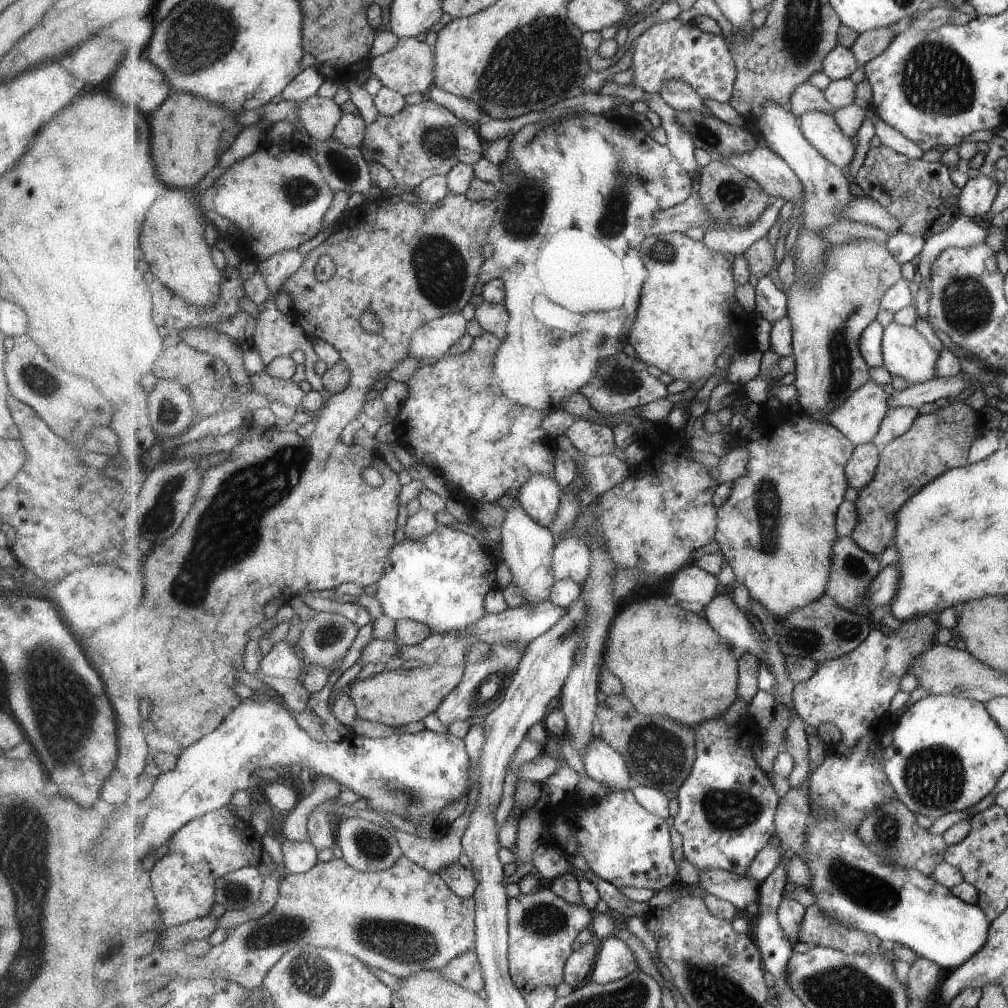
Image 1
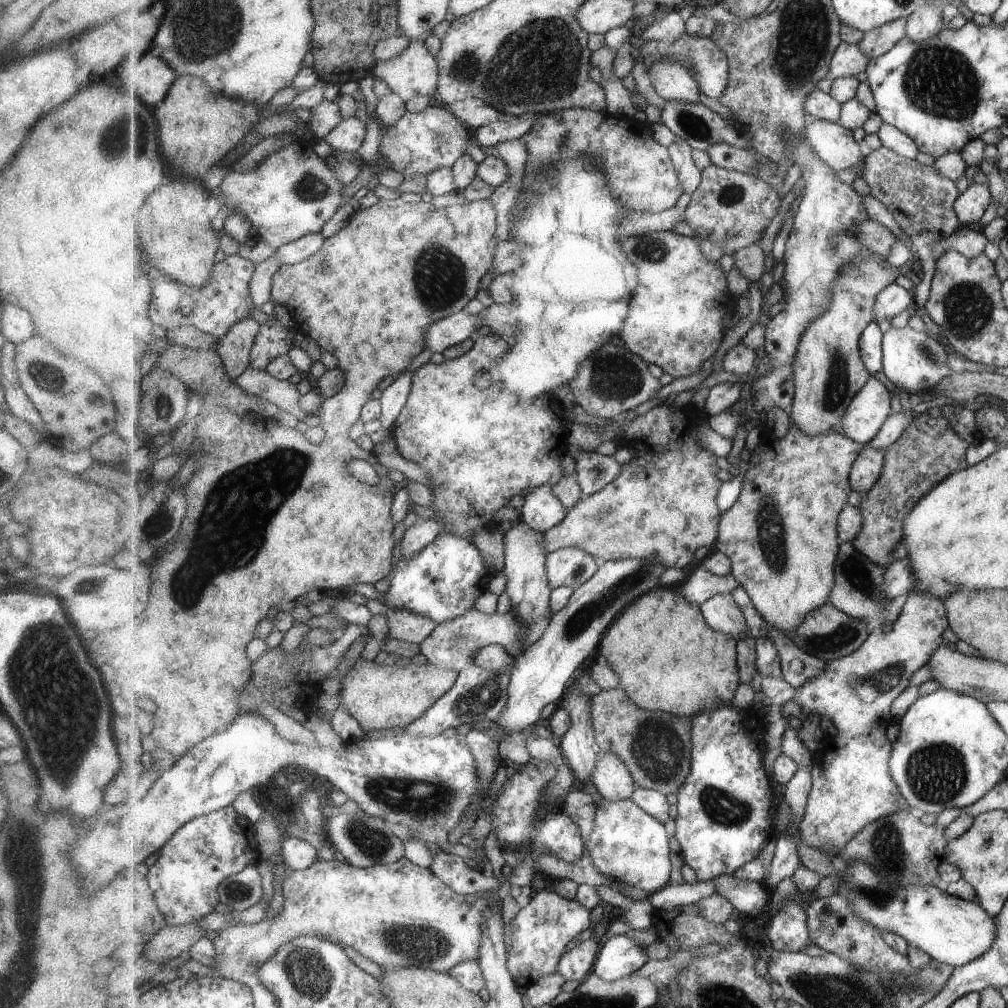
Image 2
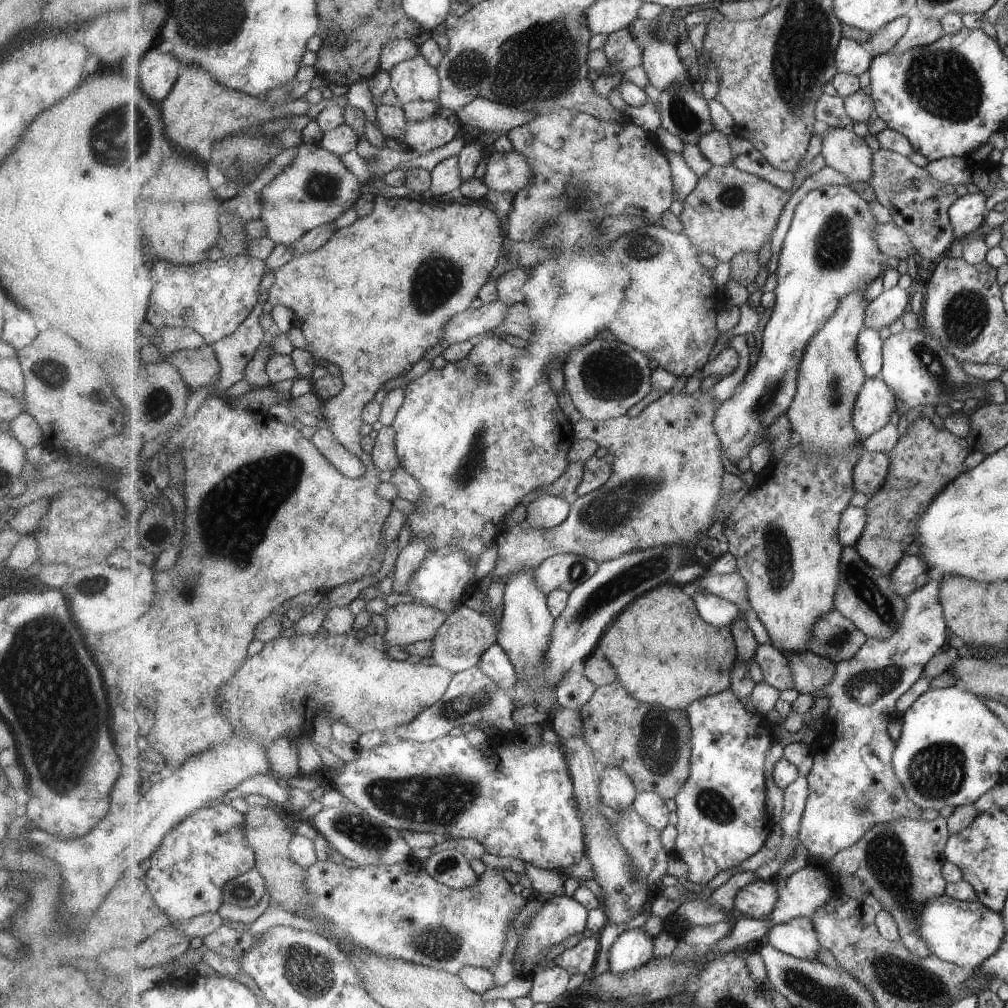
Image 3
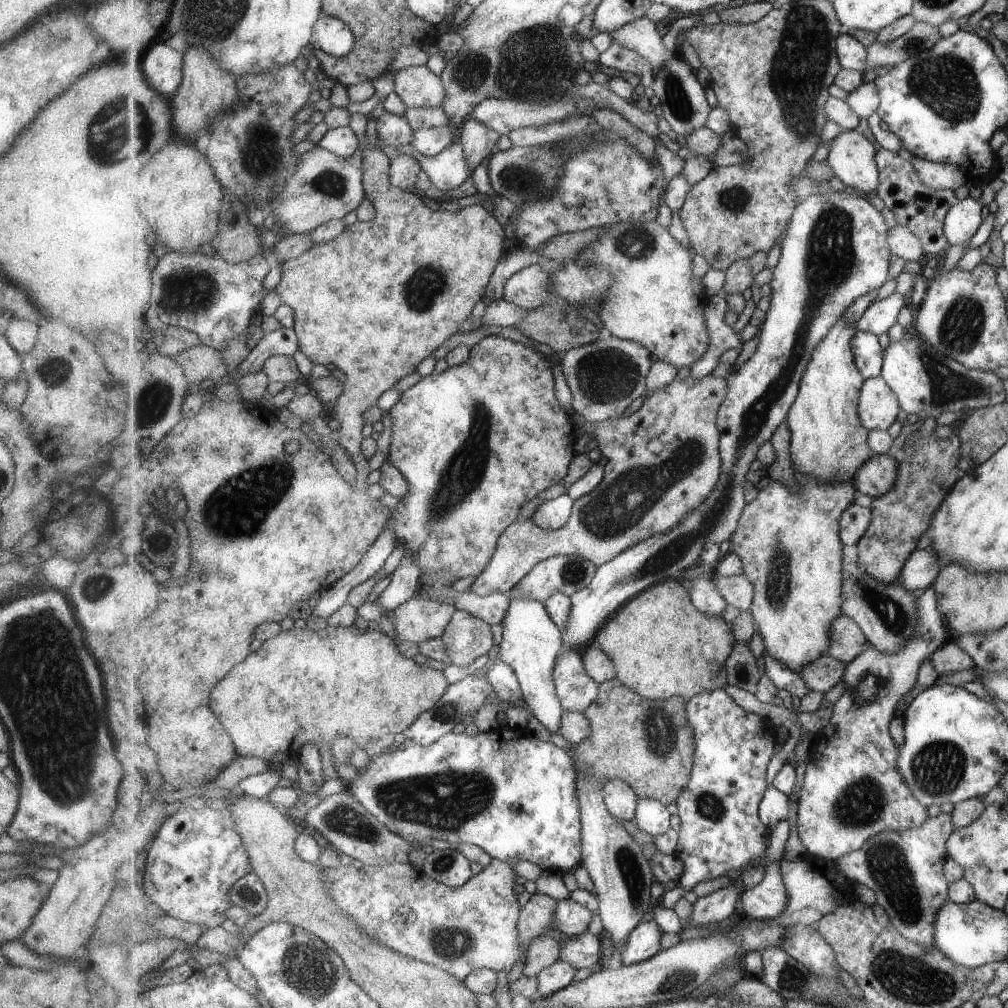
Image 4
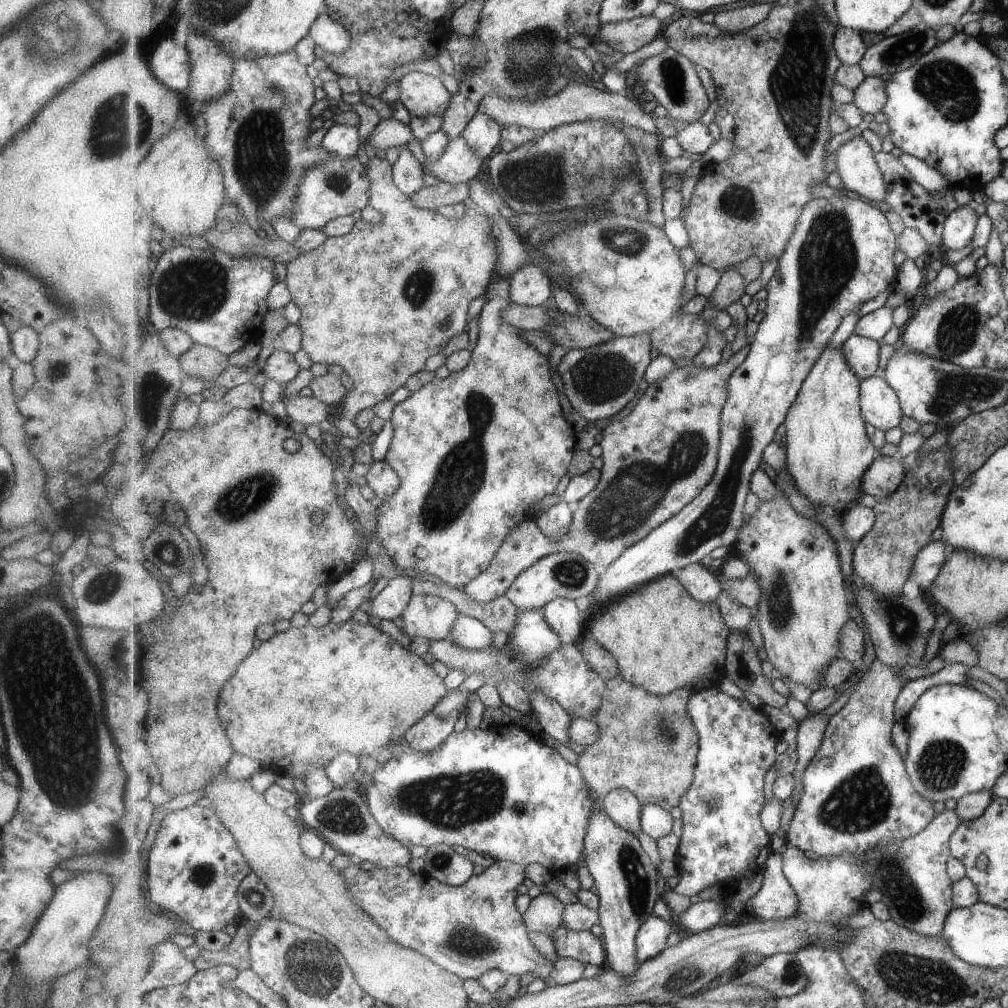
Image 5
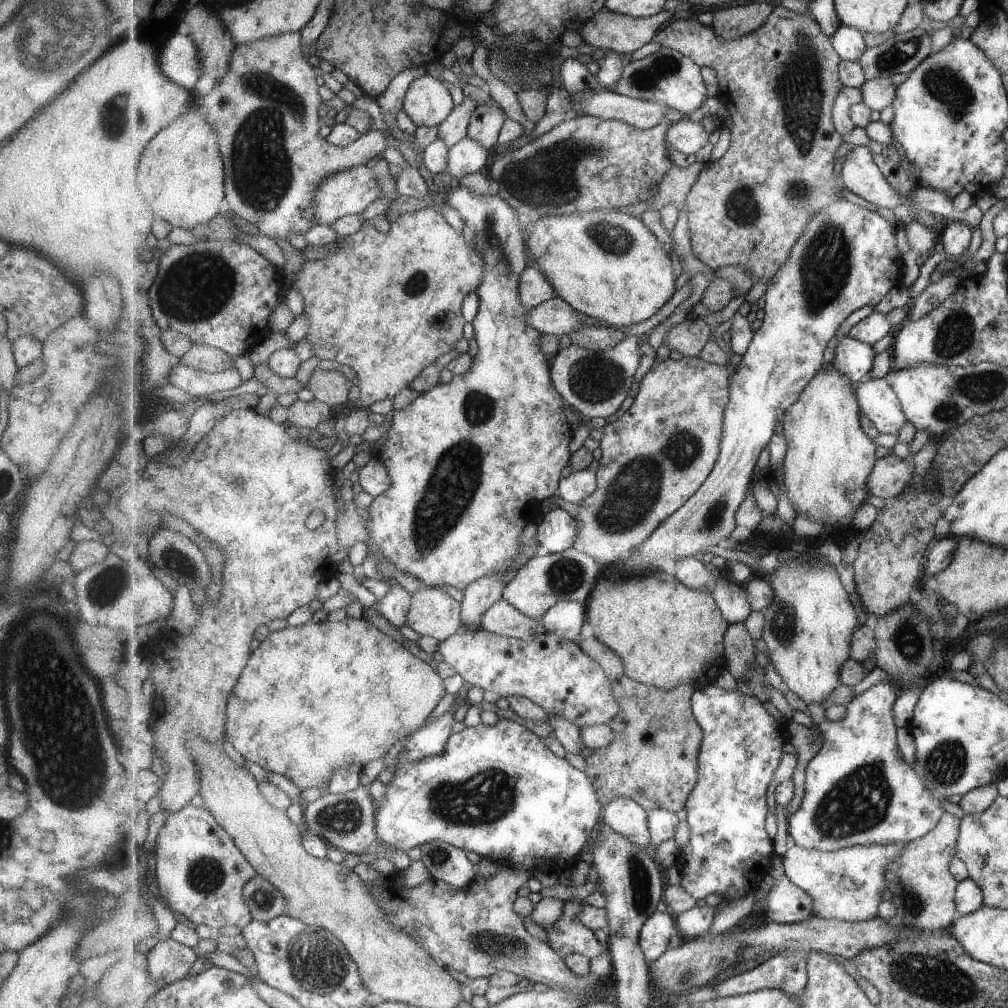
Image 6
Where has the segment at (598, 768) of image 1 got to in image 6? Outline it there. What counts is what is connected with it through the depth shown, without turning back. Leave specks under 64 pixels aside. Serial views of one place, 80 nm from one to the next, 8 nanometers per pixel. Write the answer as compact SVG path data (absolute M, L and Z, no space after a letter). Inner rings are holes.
M616 797L604 807L602 822L645 850L653 844L648 813L637 801Z

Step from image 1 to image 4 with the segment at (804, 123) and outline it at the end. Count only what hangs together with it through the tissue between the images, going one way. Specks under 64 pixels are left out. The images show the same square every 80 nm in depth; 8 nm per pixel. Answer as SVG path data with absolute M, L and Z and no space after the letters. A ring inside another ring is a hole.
M843 130L829 144L827 162L847 188L860 194L866 192L867 194L876 194L876 190L880 188L881 184L880 167L876 161L876 152L875 145L871 144L863 134L855 130Z

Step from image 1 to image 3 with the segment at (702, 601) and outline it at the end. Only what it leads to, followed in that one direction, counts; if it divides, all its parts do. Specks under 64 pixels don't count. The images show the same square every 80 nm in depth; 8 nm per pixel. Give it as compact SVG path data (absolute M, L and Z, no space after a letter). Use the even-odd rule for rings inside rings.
M706 571L693 581L696 591L707 591L722 599L735 603L744 612L752 608L746 580L737 572L728 575L716 575Z

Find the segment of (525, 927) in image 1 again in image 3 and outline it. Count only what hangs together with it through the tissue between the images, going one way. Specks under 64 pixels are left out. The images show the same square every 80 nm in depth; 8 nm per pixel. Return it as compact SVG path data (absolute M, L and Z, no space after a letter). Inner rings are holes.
M565 895L562 897L554 896L549 898L545 906L533 918L531 924L527 927L525 934L521 937L518 945L523 945L523 966L520 971L526 977L533 978L541 969L550 967L554 962L545 960L545 950L563 942L565 938L573 934L585 932L588 925L589 909L583 906L576 898Z

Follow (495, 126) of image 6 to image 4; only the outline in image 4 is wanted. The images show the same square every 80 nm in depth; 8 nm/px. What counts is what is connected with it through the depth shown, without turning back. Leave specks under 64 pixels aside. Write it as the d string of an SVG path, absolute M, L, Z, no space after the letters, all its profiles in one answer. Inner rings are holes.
M471 118L465 122L460 132L460 141L472 170L496 152L495 144L499 142L500 135L498 130L485 121Z

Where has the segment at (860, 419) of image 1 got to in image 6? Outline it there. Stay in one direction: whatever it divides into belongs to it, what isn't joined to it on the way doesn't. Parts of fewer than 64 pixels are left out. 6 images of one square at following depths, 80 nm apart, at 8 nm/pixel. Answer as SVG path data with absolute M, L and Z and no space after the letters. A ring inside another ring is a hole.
M884 377L856 383L856 397L860 408L880 433L897 437L899 430L907 424L900 398Z

